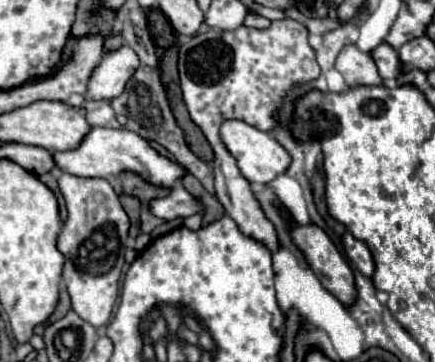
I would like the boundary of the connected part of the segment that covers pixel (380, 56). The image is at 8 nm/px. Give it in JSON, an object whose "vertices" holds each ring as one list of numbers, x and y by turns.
{"vertices":[[379,44,373,52,373,60,377,64,377,70,379,70,379,76,383,80,393,80,401,74,401,60,397,56,397,50,391,48,389,44]]}

